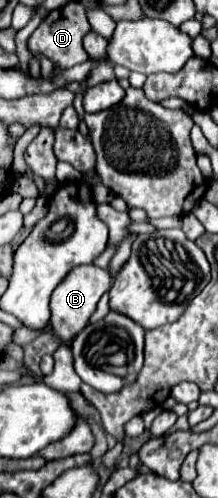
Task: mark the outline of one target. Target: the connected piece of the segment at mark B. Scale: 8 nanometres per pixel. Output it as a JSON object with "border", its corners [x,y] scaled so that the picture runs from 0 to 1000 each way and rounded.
{"border":[[[376,532],[376,536],[330,540],[239,588],[239,600],[229,600],[239,665],[229,665],[229,673],[248,681],[266,681],[275,689],[303,689],[330,677],[349,677],[404,653],[413,633],[440,624],[459,596],[505,580],[505,572],[514,572],[514,556],[486,540],[459,540],[440,532]]]}

